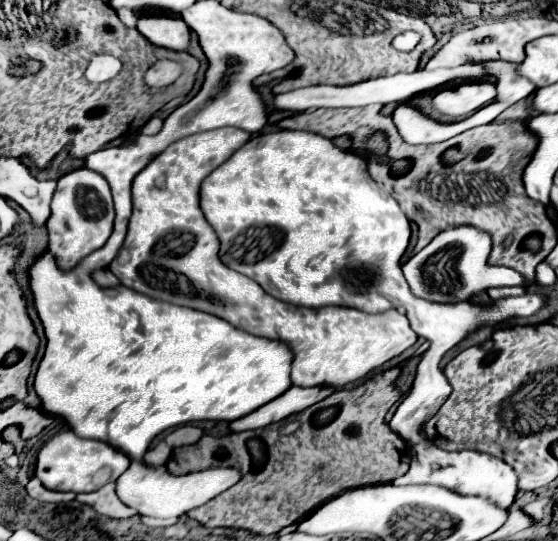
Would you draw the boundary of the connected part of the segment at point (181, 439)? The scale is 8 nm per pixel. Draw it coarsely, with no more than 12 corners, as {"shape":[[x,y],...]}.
{"shape":[[180,426],[164,442],[170,448],[196,444],[204,436],[198,426]]}

